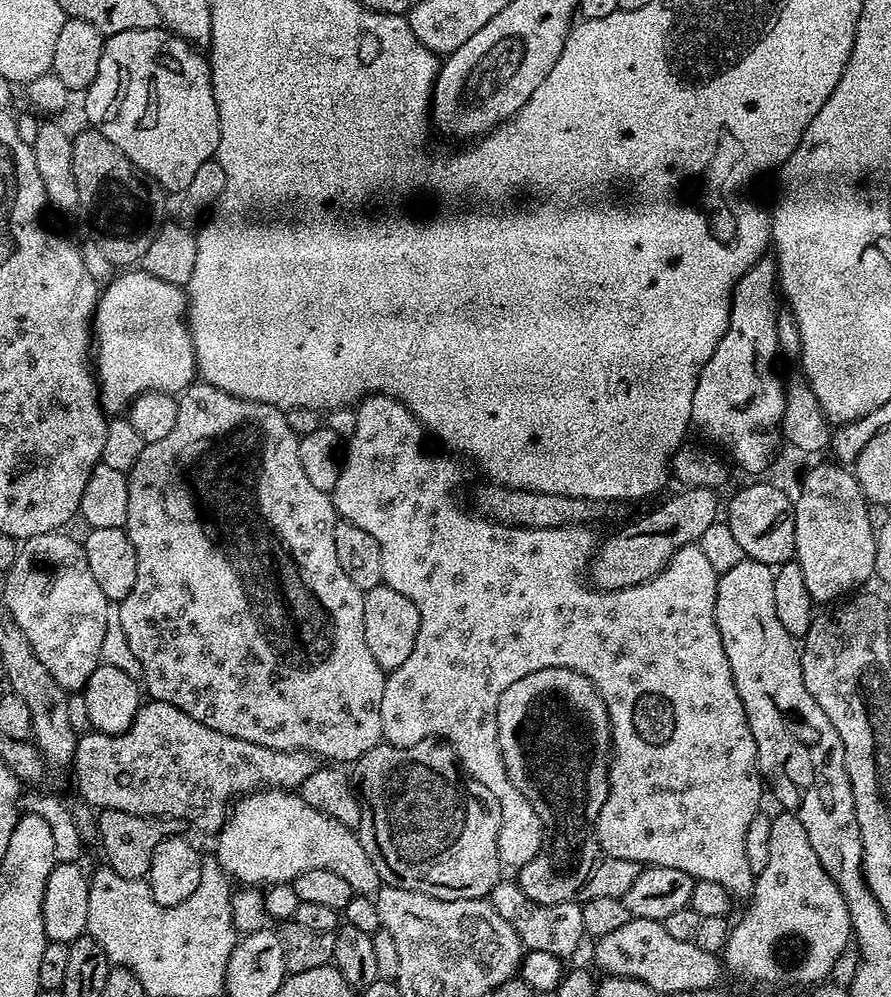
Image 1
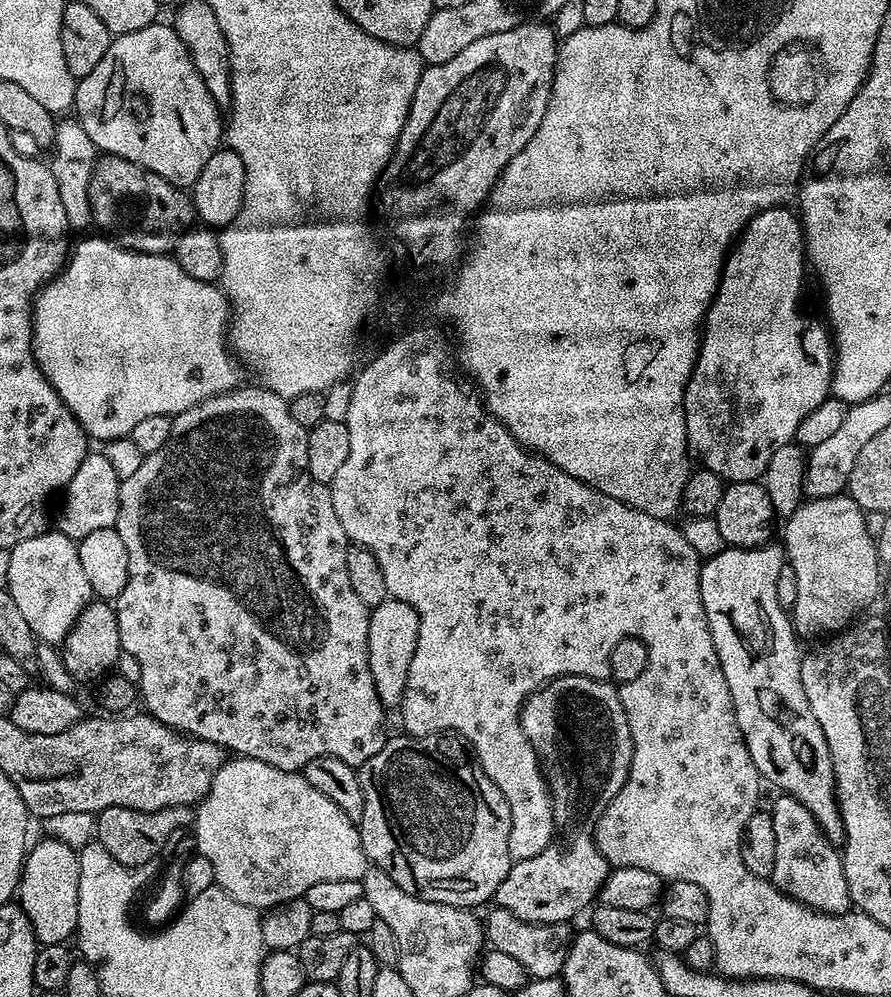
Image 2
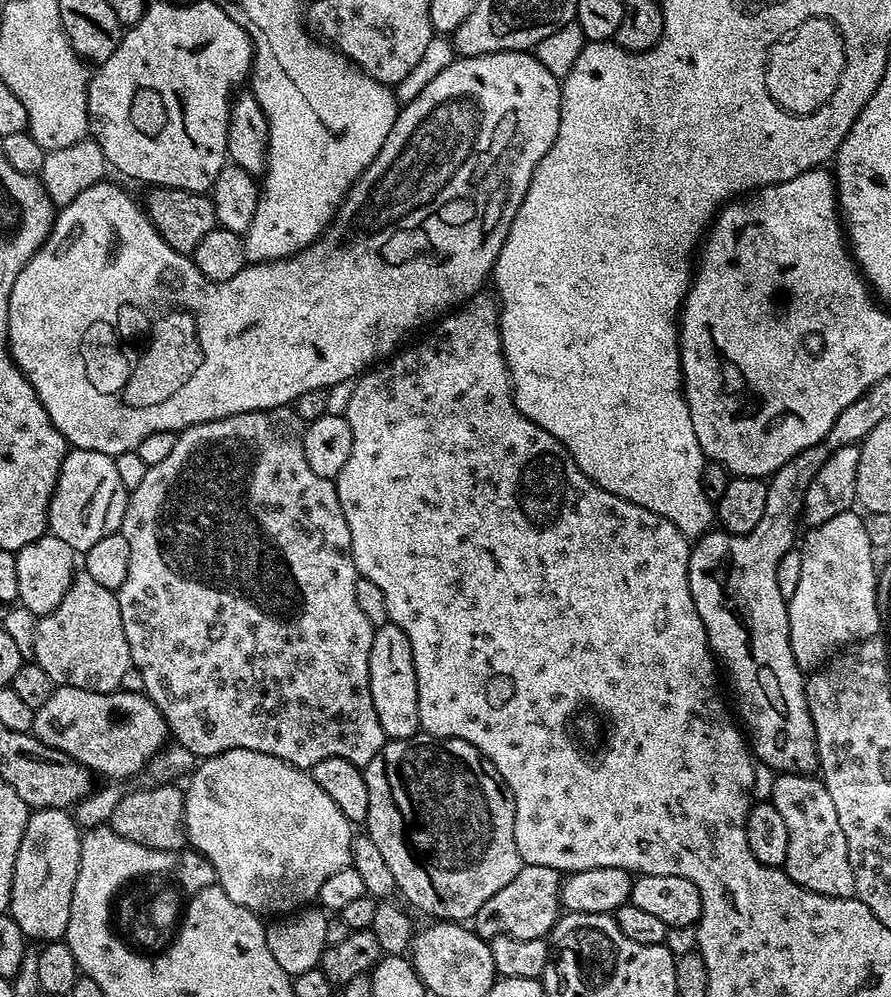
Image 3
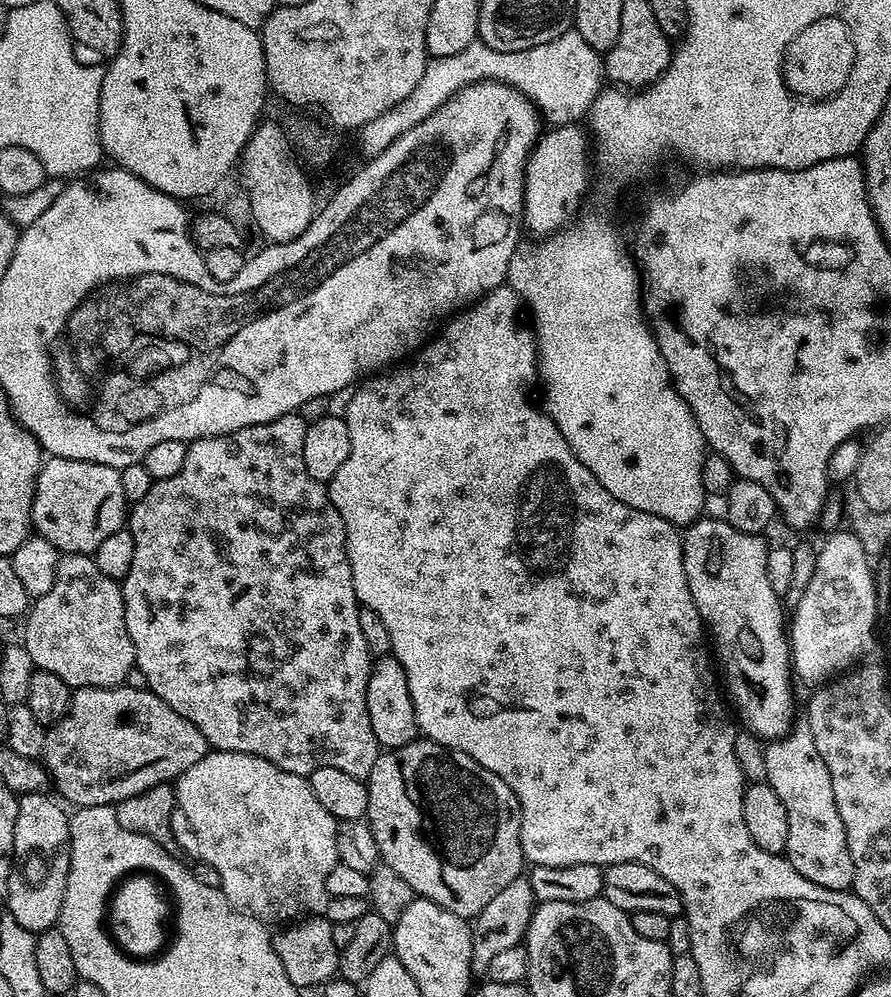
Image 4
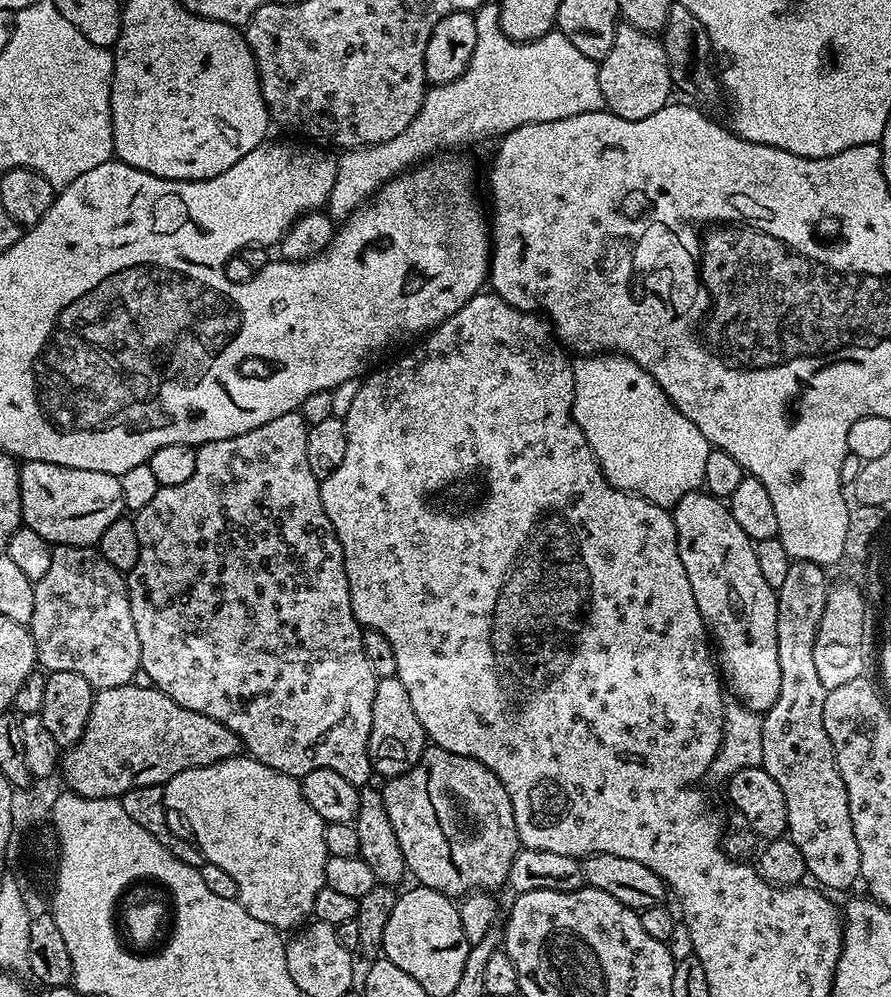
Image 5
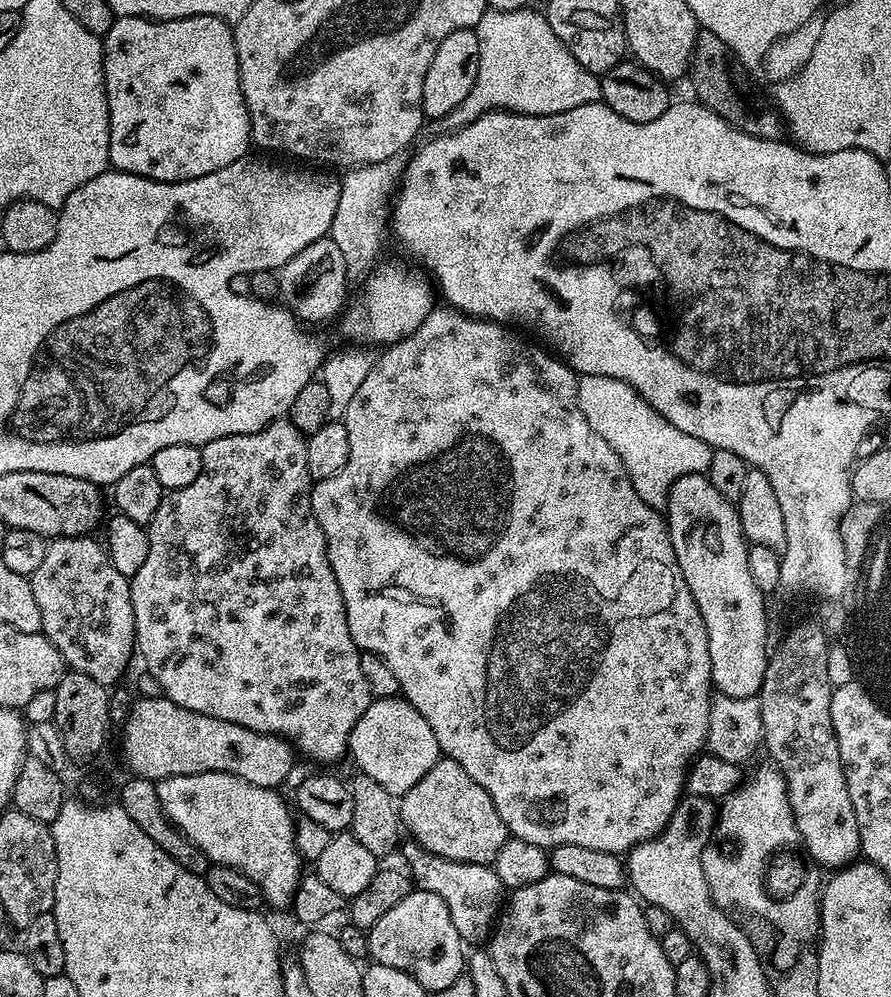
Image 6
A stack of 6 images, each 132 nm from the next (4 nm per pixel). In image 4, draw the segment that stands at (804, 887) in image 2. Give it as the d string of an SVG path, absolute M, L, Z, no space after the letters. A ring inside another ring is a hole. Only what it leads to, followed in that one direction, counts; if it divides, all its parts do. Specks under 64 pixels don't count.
M797 719L792 725L792 730L781 740L773 740L765 747L764 754L764 780L772 787L774 794L782 798L782 806L786 806L786 818L790 821L790 838L786 838L784 847L790 866L794 866L794 870L798 870L802 878L810 878L814 886L826 886L826 890L839 892L849 891L854 878L854 862L850 858L846 830L842 826L842 814L838 814L838 806L834 802L830 770L826 770L826 762L822 762L822 754L818 754L818 746L814 746L814 734L810 734L807 719Z

